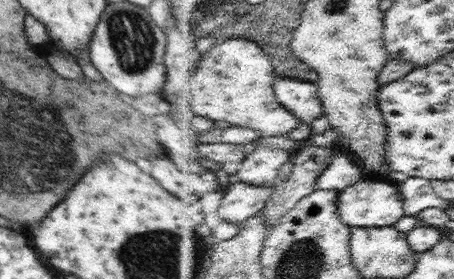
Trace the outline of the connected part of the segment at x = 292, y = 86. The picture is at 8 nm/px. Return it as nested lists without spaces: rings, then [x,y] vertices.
[[[278,75],[275,87],[280,102],[297,114],[304,123],[312,126],[313,122],[325,116],[318,83]]]

